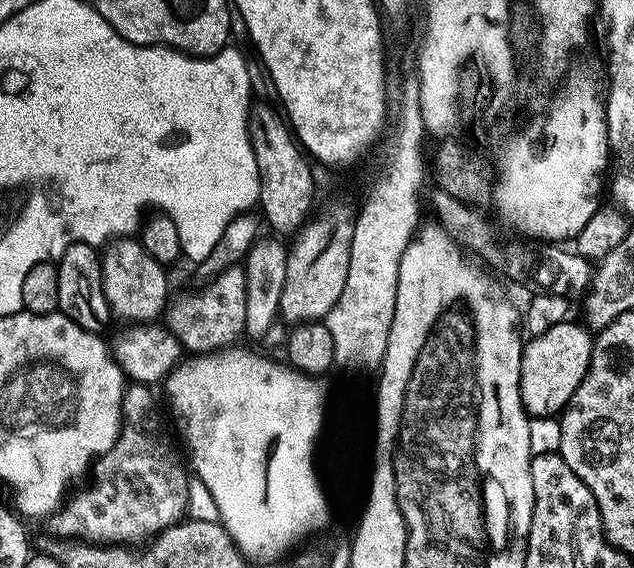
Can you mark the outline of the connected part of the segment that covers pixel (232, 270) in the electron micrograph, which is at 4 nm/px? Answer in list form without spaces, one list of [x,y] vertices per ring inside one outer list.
[[[237,264],[223,270],[213,278],[203,283],[201,290],[188,290],[171,299],[166,307],[166,325],[168,331],[180,342],[185,351],[193,355],[205,354],[213,350],[228,348],[233,345],[236,337],[244,334],[246,324],[246,280],[243,265]]]

